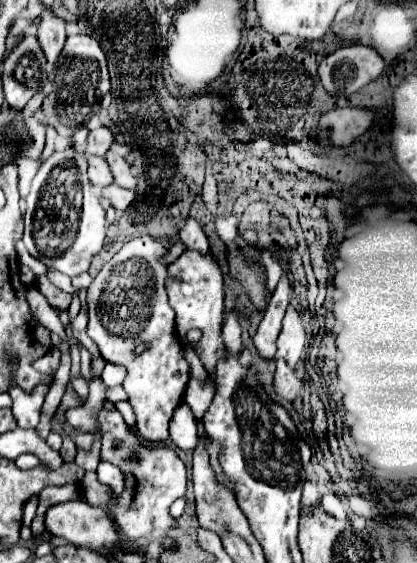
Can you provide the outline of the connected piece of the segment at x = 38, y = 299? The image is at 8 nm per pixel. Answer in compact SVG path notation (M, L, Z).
M31 288L27 292L27 301L31 306L31 313L47 329L56 333L60 337L60 344L57 349L61 353L68 353L70 345L68 344L65 329L59 320L59 317L47 302L47 299L37 290Z

